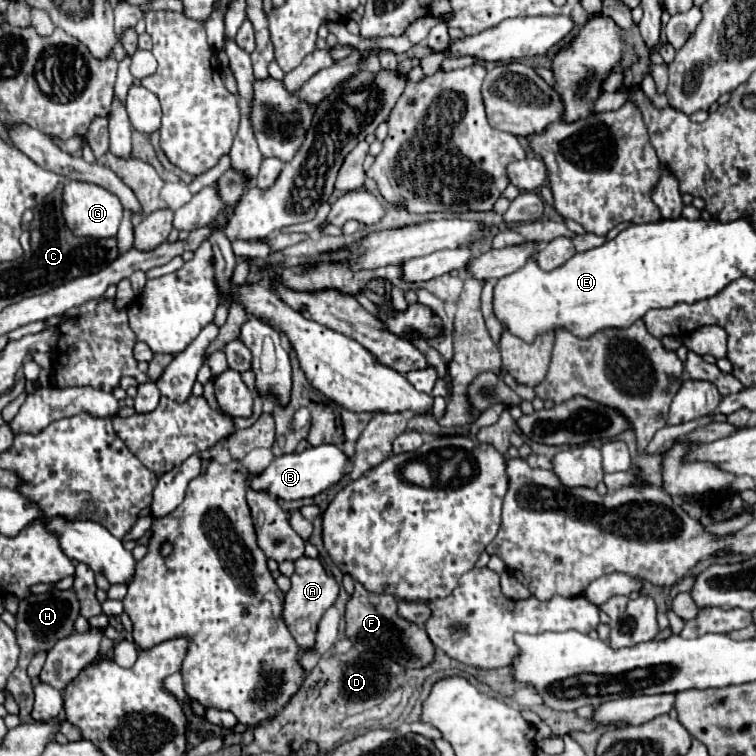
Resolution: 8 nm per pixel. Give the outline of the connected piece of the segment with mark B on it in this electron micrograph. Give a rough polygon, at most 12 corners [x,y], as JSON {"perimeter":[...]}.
{"perimeter":[[336,445],[276,457],[248,479],[254,491],[296,501],[338,483]]}

